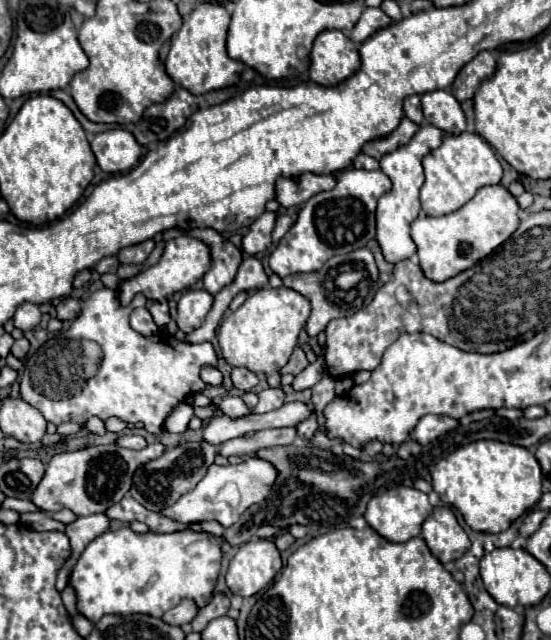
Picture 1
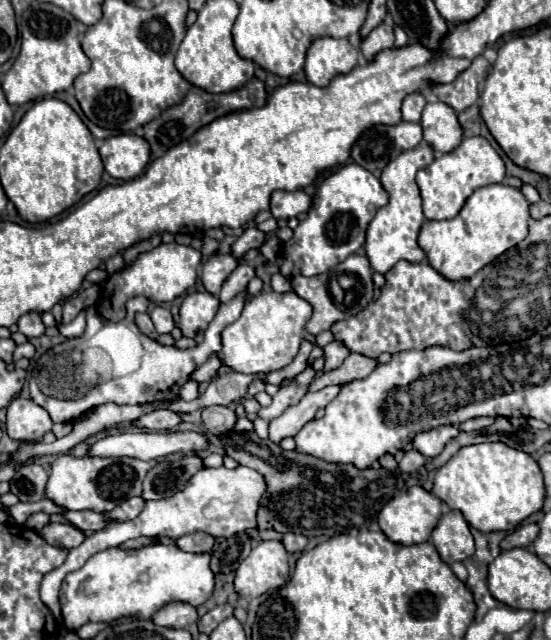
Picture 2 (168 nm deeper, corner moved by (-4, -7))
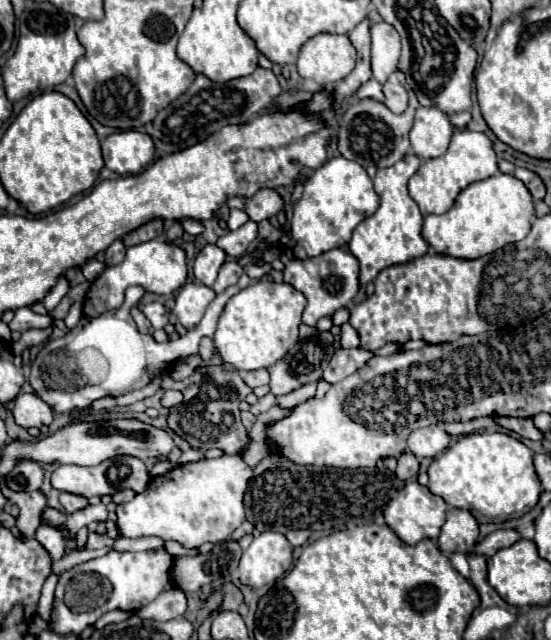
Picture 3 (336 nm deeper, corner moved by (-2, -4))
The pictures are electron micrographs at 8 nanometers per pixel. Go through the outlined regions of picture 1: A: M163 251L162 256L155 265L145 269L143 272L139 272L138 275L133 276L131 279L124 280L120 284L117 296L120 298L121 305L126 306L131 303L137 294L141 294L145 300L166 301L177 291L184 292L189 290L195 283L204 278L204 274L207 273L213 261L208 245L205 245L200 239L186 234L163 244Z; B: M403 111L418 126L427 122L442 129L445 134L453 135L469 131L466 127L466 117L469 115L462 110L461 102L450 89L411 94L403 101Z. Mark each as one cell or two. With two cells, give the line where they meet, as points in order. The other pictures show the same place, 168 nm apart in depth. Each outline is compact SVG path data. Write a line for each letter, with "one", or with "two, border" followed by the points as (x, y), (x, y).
A: one
B: two, border (421, 94), (420, 103), (425, 121)

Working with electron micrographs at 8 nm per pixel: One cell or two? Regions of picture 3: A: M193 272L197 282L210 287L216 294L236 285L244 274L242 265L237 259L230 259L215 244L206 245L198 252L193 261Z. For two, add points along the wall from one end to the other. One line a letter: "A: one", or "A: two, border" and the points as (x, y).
A: two, border (229, 258), (219, 268), (211, 287)

